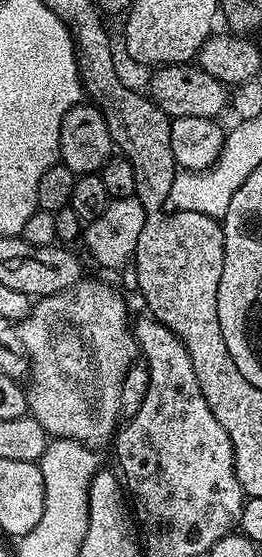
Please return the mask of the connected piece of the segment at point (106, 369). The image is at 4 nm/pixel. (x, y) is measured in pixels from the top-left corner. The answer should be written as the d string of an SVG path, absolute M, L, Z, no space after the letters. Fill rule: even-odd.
M82 278L67 290L40 297L30 307L29 315L16 325L21 335L21 345L25 347L25 355L29 358L31 379L27 384L28 411L50 437L78 440L94 450L100 449L100 444L108 440L110 443L114 439L119 427L117 415L121 412L121 383L125 380L125 371L132 366L133 359L139 356L129 320L129 308L125 305L126 297L114 288L109 284L100 284L97 280Z

